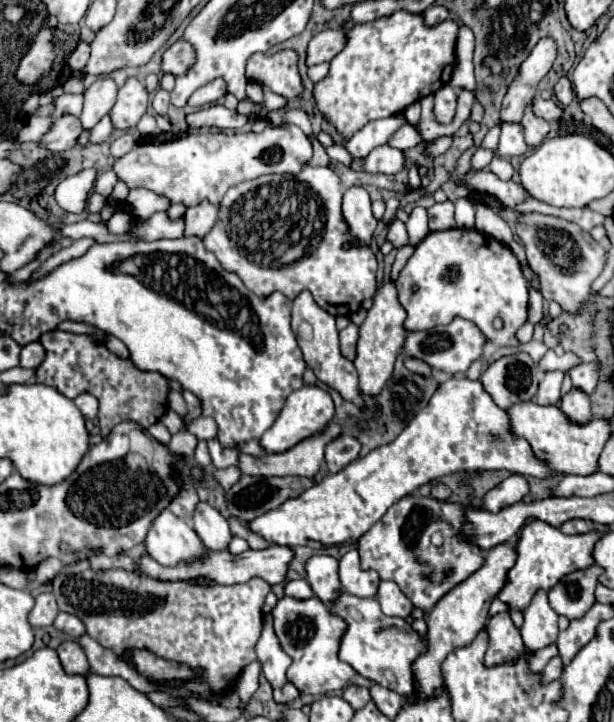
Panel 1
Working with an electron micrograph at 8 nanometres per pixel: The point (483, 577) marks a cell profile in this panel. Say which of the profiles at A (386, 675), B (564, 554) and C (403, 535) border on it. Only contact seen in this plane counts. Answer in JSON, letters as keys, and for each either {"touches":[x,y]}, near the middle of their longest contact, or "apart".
{"A":{"touches":[413,664]},"B":{"touches":[508,570]},"C":{"touches":[457,584]}}

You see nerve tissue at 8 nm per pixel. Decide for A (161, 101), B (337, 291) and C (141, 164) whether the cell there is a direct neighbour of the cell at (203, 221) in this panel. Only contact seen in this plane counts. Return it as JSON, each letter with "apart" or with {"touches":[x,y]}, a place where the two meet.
{"A":"apart","B":{"touches":[213,224]},"C":{"touches":[202,201]}}

